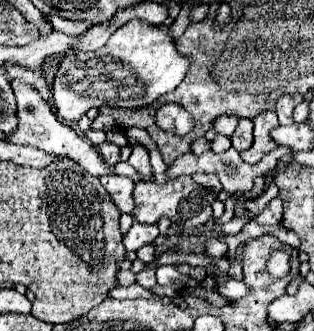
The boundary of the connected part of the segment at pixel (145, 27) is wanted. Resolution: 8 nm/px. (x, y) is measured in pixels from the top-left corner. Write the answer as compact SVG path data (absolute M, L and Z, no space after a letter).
M130 20L120 26L100 50L66 56L60 62L52 84L54 110L60 118L76 122L88 108L146 108L184 80L190 62L190 56L176 50L170 34L146 20Z

